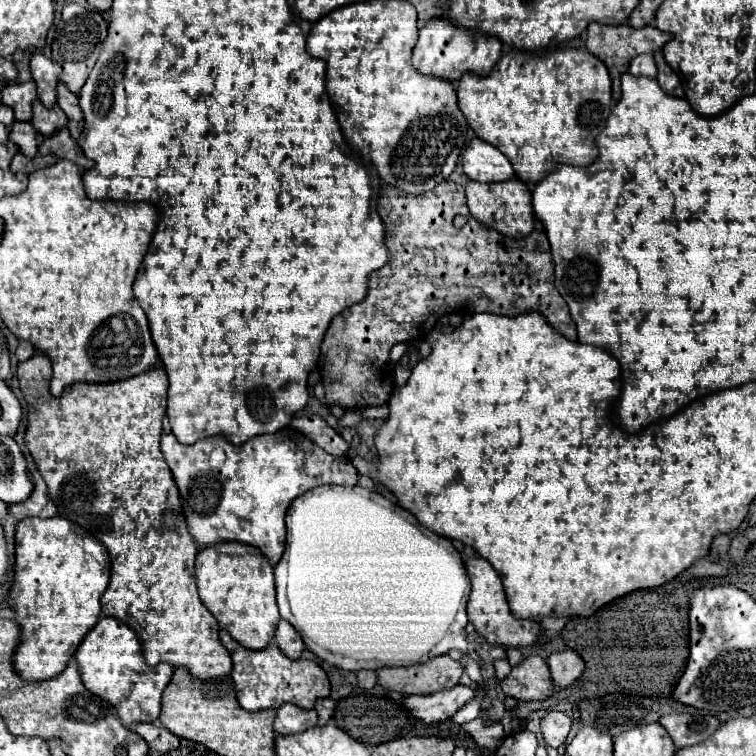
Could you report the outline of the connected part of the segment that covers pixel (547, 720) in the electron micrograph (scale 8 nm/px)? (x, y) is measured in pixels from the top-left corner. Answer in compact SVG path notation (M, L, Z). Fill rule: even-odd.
M549 711L543 719L541 719L541 731L543 731L543 737L545 741L551 745L551 747L559 747L565 743L569 731L571 731L571 719L567 713L563 711Z

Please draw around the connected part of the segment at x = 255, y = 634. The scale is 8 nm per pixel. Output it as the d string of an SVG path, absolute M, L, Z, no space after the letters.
M235 541L203 547L197 553L195 579L201 601L235 641L241 641L247 649L265 649L269 645L281 617L275 603L273 565L259 549L247 547L247 553L239 555L239 543Z

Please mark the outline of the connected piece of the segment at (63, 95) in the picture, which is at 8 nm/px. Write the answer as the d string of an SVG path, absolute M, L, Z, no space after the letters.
M57 85L57 105L65 111L69 117L69 131L73 139L79 139L83 131L83 111L79 107L79 97L73 95L65 85Z

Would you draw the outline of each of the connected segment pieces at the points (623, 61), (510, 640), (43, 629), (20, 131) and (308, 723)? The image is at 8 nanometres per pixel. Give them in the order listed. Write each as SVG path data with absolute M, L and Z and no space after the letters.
M591 23L587 27L587 43L585 47L597 55L601 61L605 61L611 81L613 81L613 97L619 99L621 95L617 95L617 85L621 85L621 75L629 69L629 63L633 57L641 55L641 53L653 53L657 49L661 49L667 41L671 41L673 35L665 33L653 25L645 25L641 29L633 29L631 25L601 25L601 23Z
M475 555L471 559L467 559L465 563L467 575L471 579L471 597L469 597L469 605L467 605L467 613L469 613L469 621L475 625L475 629L491 643L491 645L501 645L501 647L529 647L539 639L541 633L541 625L533 619L517 619L507 603L503 585L499 575L495 573L495 569L491 567L489 561L485 561L483 557Z
M27 517L17 523L15 541L15 583L9 593L9 605L15 609L15 621L21 627L15 669L23 679L43 681L65 669L83 637L99 621L101 595L111 577L111 557L103 547L103 557L97 547L87 549L91 535L63 517Z
M19 121L13 123L9 139L13 143L17 143L19 149L21 149L21 153L25 157L29 157L29 159L33 159L37 155L37 147L43 143L41 133L37 133L31 123L19 123Z
M285 703L277 709L277 717L275 717L275 723L273 723L273 729L279 733L279 735L291 735L291 733L301 733L301 731L307 731L311 727L317 725L317 711L311 709L311 711L305 711L305 709L299 709L297 705L291 705L291 703Z

